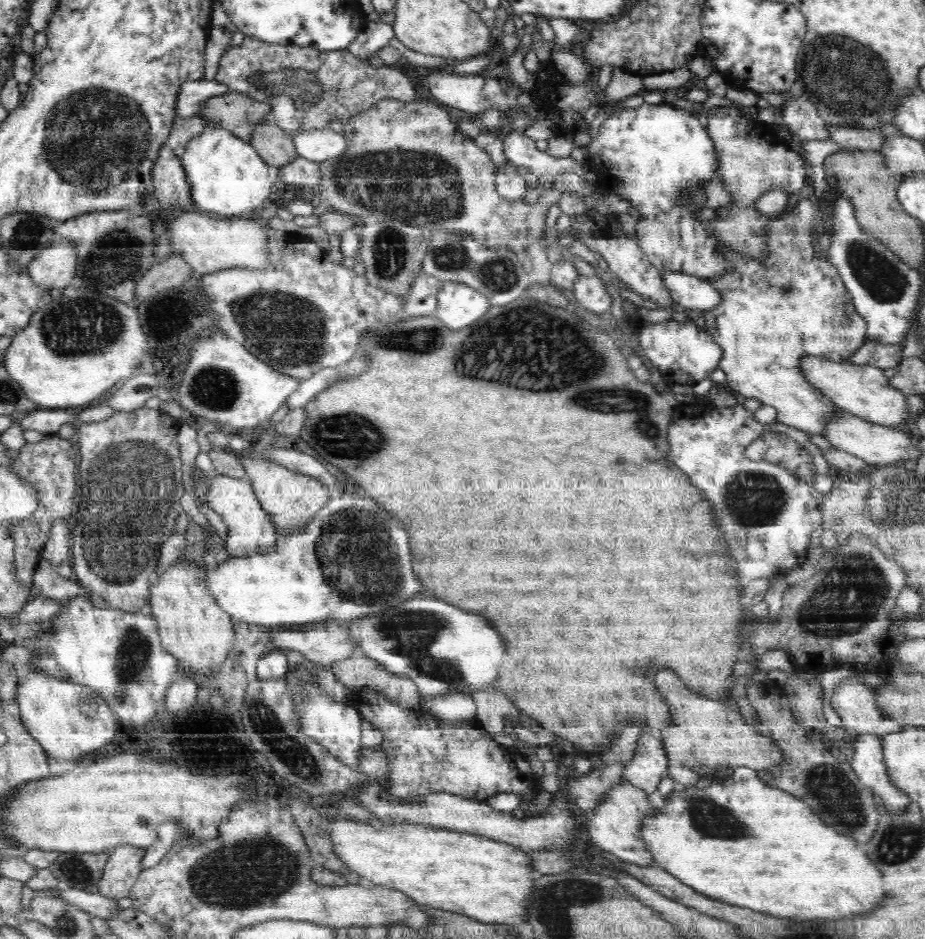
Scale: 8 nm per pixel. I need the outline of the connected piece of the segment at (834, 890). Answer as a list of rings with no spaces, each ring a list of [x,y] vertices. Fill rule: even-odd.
[[[748,767],[736,768],[722,782],[712,782],[710,786],[704,789],[694,786],[686,787],[681,792],[673,790],[668,796],[665,796],[664,806],[657,810],[660,810],[660,813],[652,816],[652,818],[648,818],[644,822],[644,826],[642,826],[642,837],[644,837],[645,845],[652,851],[653,866],[668,871],[672,876],[675,876],[680,882],[687,884],[696,892],[718,900],[724,900],[728,904],[742,906],[742,908],[750,908],[750,910],[758,910],[758,912],[768,912],[772,916],[780,916],[780,918],[790,916],[790,918],[802,918],[802,920],[812,920],[812,918],[828,918],[830,920],[830,918],[850,918],[850,914],[866,914],[874,906],[878,906],[880,900],[884,898],[882,874],[868,860],[868,856],[860,850],[860,846],[854,844],[854,840],[848,840],[844,834],[838,834],[832,828],[828,828],[824,822],[820,822],[812,814],[812,810],[808,810],[794,796],[790,796],[790,794],[786,794],[782,790],[770,788],[770,786],[762,786],[762,782],[756,776],[756,772],[750,770]]]

